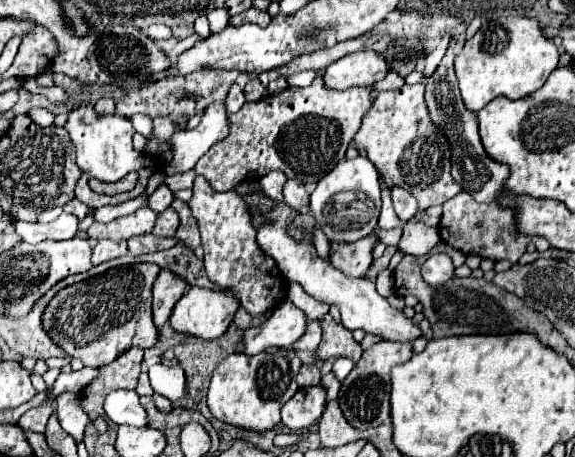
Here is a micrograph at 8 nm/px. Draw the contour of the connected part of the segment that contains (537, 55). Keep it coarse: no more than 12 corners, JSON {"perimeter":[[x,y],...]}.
{"perimeter":[[537,20],[483,24],[455,56],[465,108],[533,94],[559,50]]}

